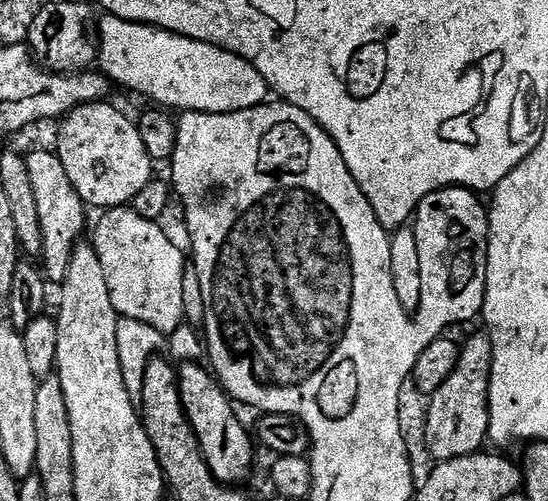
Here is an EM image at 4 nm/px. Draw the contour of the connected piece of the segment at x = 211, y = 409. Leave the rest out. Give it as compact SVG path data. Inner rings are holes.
M186 362L177 370L177 387L181 403L185 409L187 420L199 440L199 448L211 468L211 472L220 482L226 484L241 484L241 481L253 470L253 442L245 431L239 415L233 411L234 403L225 392L225 387L217 381L216 377L204 365L196 362Z

